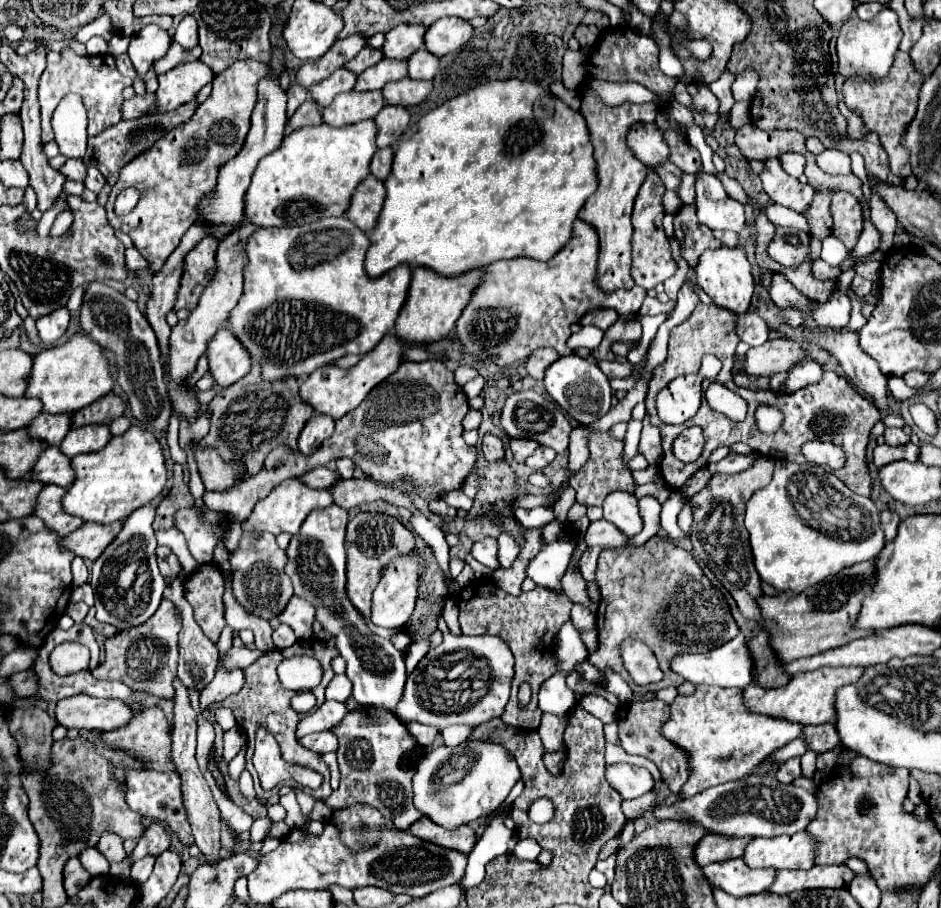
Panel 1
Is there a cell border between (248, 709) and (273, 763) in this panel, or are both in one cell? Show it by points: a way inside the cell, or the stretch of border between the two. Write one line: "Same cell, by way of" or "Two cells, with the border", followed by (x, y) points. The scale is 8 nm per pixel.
Two cells, with the border (257, 774), (253, 757), (256, 749), (256, 729), (259, 726), (264, 726), (270, 733), (274, 734), (281, 749), (281, 756), (289, 764)

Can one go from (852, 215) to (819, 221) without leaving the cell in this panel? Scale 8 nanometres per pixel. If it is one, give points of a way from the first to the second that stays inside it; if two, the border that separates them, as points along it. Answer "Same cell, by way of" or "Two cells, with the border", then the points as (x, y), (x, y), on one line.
Two cells, with the border (831, 234), (831, 228), (833, 227), (833, 217), (831, 216), (831, 211), (829, 210), (829, 208), (831, 206), (831, 198), (835, 195), (835, 192)

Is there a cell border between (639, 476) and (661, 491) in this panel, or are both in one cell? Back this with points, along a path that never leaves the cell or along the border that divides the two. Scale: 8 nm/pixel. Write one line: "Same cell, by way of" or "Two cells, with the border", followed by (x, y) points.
Two cells, with the border (635, 484), (643, 485), (663, 481)

